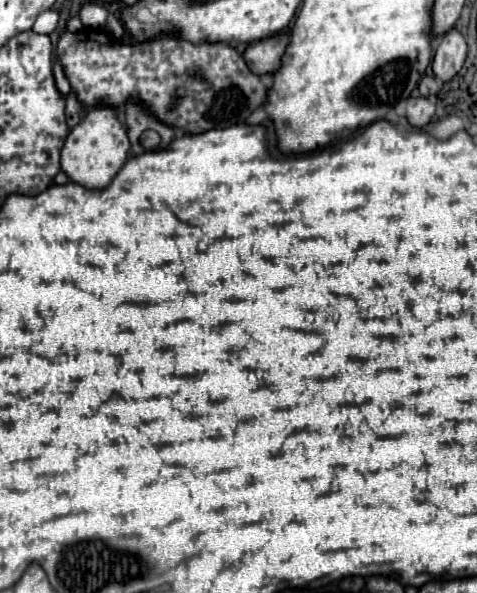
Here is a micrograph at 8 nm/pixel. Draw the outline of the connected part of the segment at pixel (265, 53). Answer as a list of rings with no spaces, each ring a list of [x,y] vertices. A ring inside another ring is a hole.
[[[275,34],[271,38],[251,44],[245,50],[243,58],[245,58],[249,70],[253,70],[253,74],[273,76],[281,68],[281,58],[283,58],[287,46],[289,46],[289,34]]]

